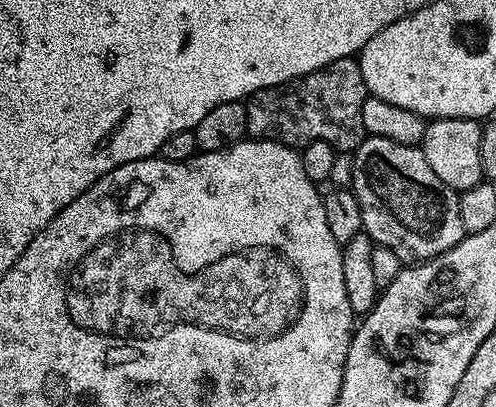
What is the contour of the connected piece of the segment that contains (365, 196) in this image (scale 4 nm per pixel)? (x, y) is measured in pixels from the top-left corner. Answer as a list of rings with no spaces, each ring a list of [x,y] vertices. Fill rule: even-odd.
[[[366,135],[352,155],[354,172],[351,191],[359,202],[362,229],[373,240],[374,245],[393,252],[402,262],[424,262],[432,260],[435,254],[451,251],[465,239],[467,233],[459,218],[458,193],[439,182],[435,170],[431,170],[420,147]]]

